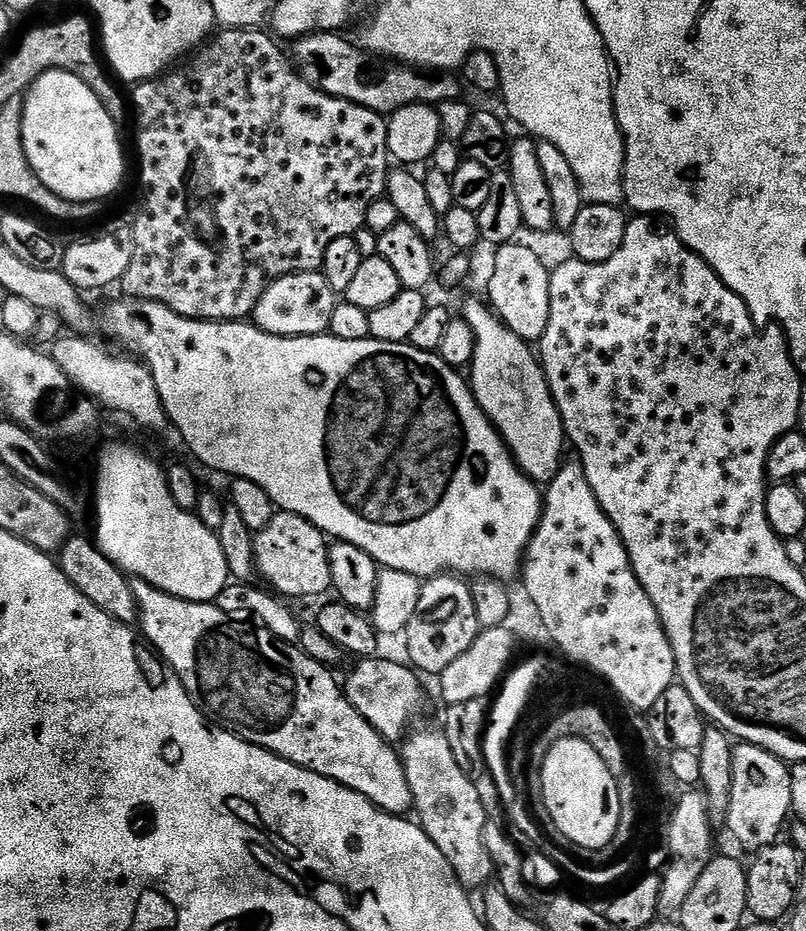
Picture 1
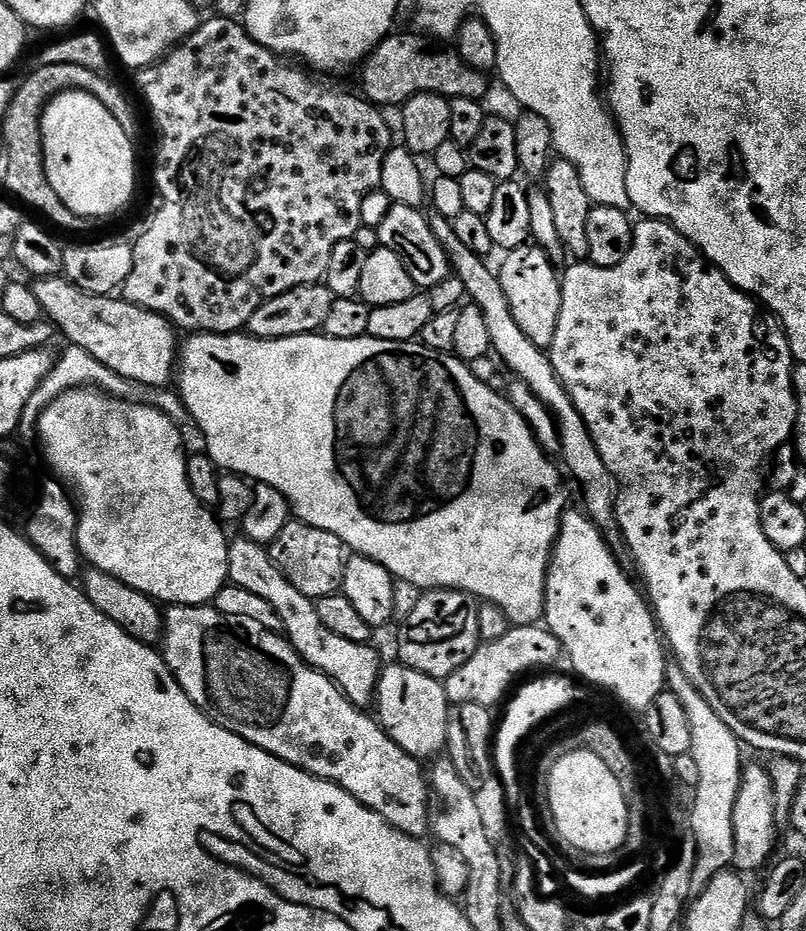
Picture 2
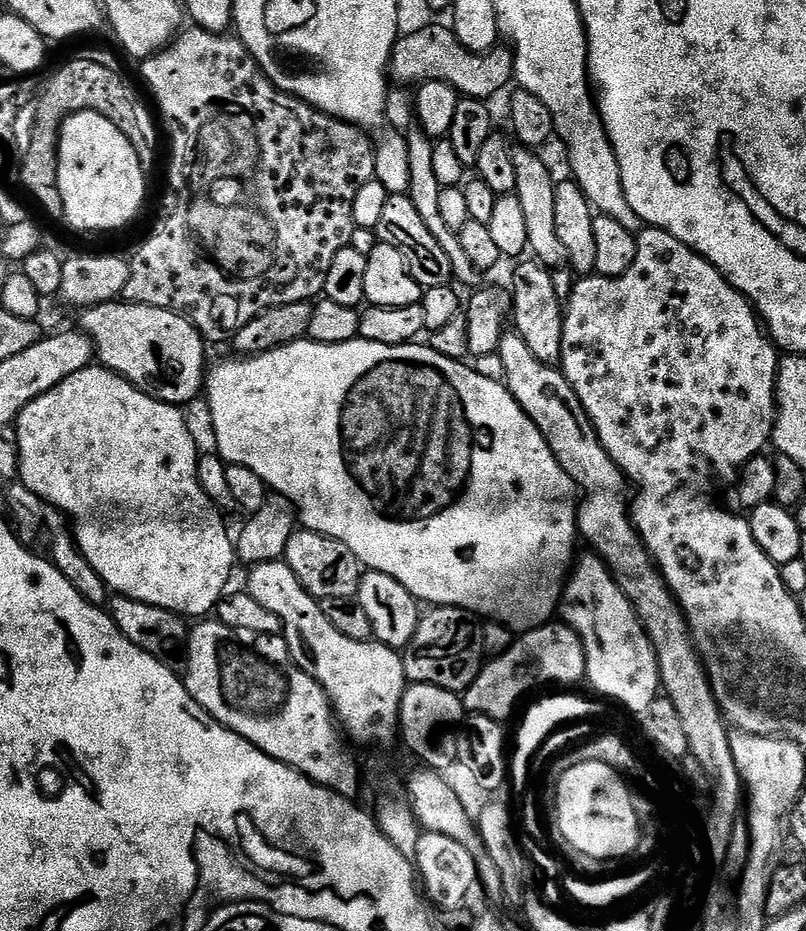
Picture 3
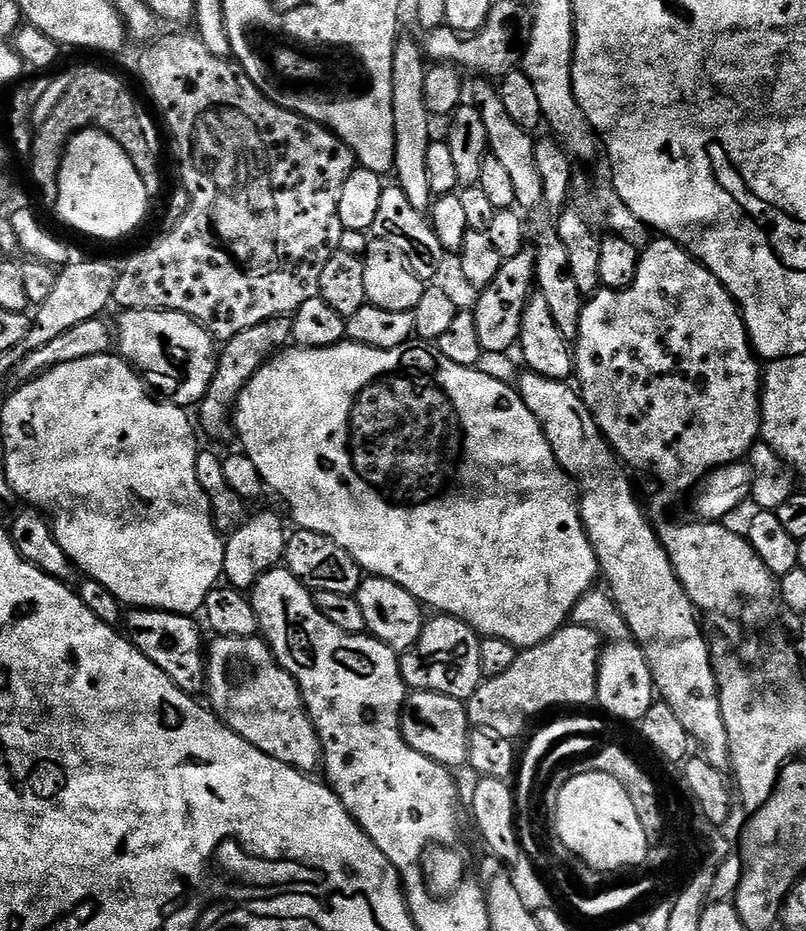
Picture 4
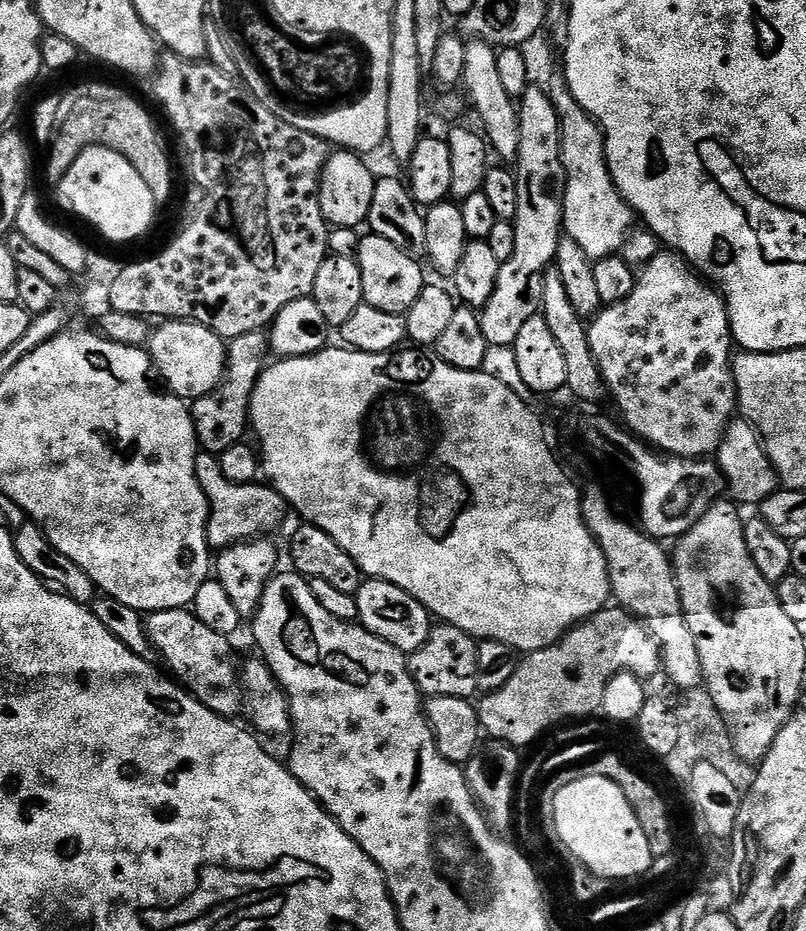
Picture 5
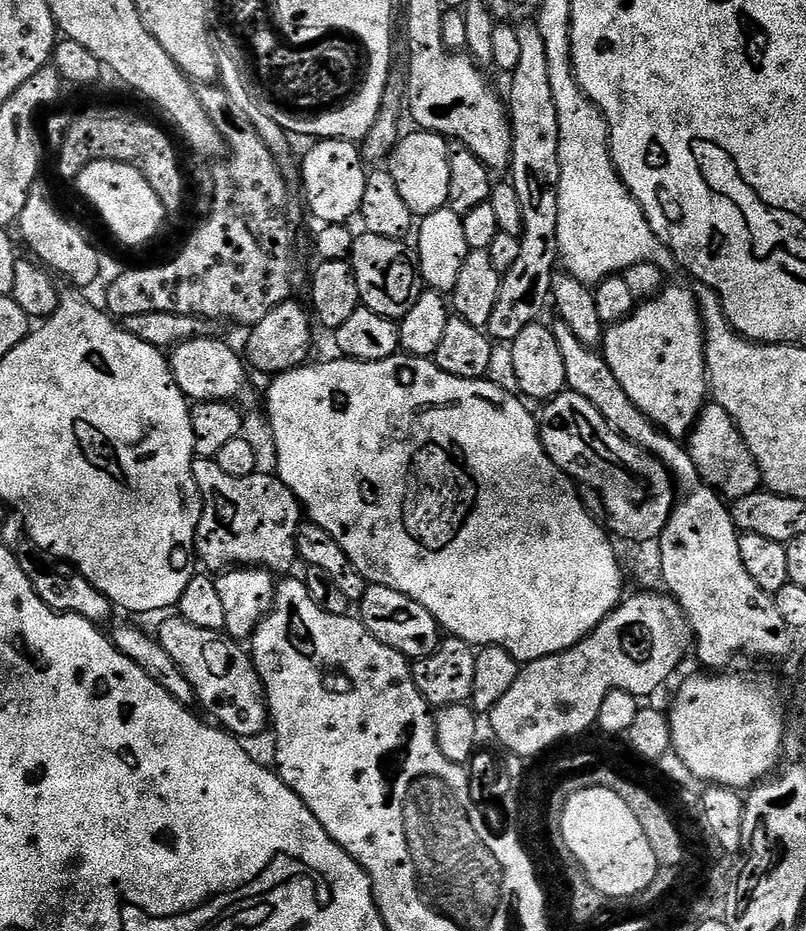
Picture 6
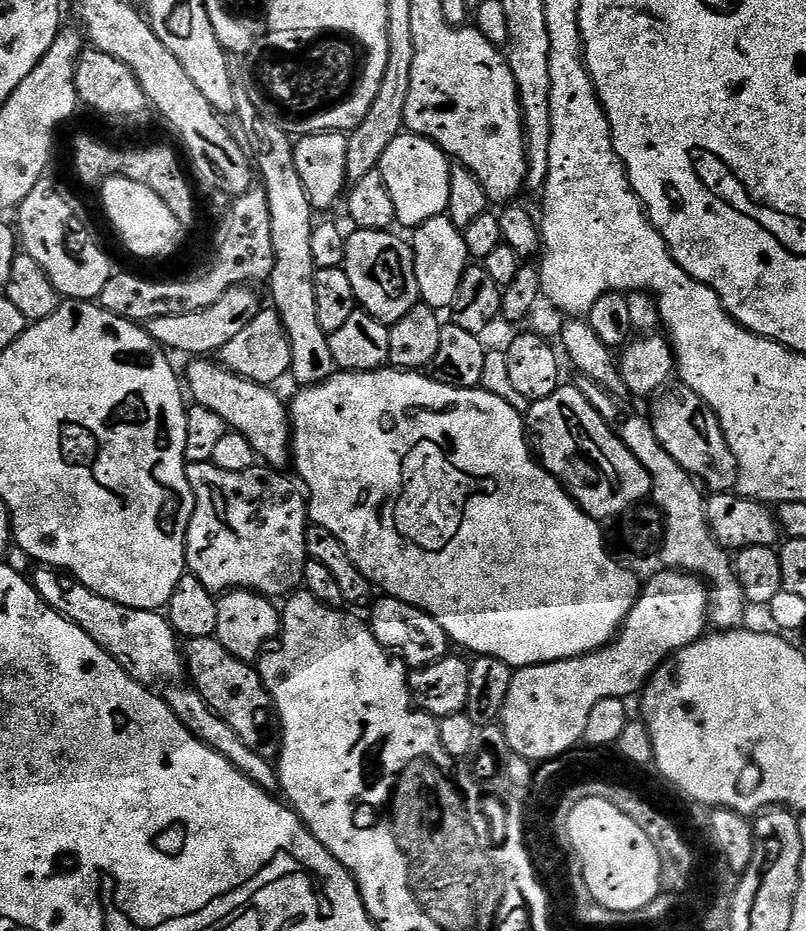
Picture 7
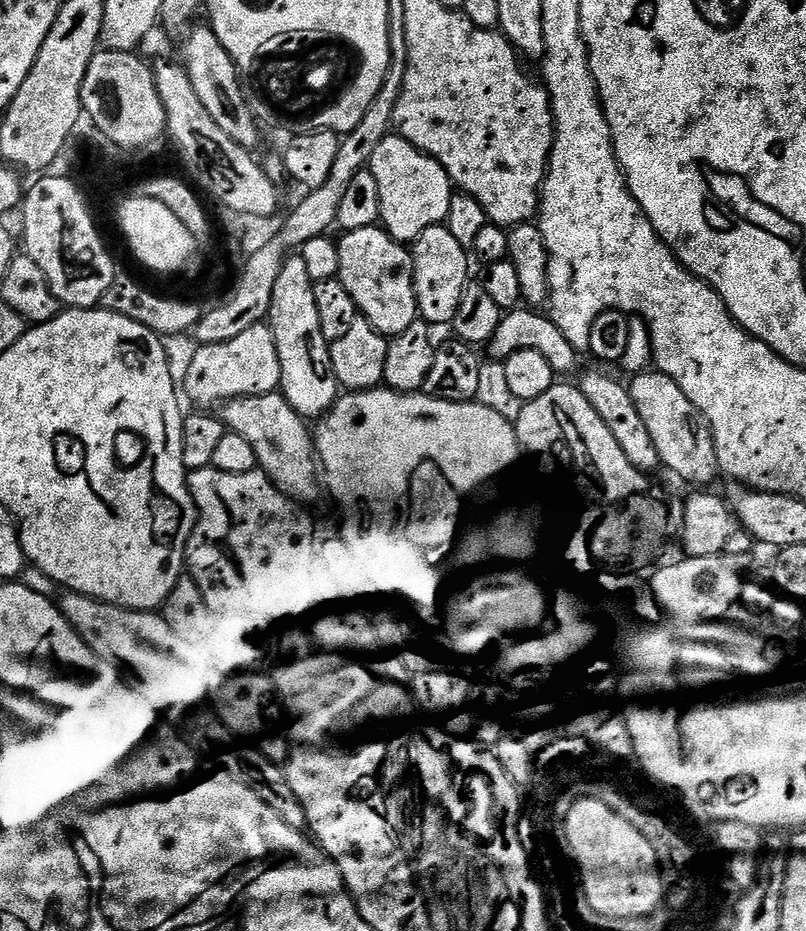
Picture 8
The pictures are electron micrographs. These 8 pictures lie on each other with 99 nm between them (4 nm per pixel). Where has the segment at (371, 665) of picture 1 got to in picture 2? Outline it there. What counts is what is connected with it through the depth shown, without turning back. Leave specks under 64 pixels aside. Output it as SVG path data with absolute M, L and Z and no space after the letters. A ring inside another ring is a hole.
M399 662L393 664L393 668L385 667L381 671L380 682L376 686L374 704L375 707L380 707L378 723L395 744L406 750L408 756L439 757L448 747L450 719L450 701L444 692L444 685L441 681L413 668L406 668Z

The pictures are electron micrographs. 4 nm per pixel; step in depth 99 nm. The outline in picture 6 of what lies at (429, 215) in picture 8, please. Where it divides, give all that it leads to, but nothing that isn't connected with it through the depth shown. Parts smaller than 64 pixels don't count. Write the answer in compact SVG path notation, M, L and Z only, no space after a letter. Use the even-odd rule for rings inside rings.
M412 130L412 133L401 135L396 148L386 161L386 171L394 178L398 194L410 206L413 217L429 216L434 210L445 207L450 194L450 144L437 132Z

